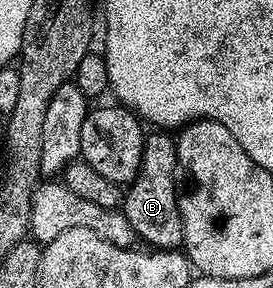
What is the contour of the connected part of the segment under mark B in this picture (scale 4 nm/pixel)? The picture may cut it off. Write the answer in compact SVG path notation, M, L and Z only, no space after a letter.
M150 132L145 135L143 158L138 174L125 191L120 207L132 224L135 235L142 238L147 247L160 250L178 250L182 246L182 217L178 211L179 187L174 178L179 173L178 148L173 137L166 132Z

